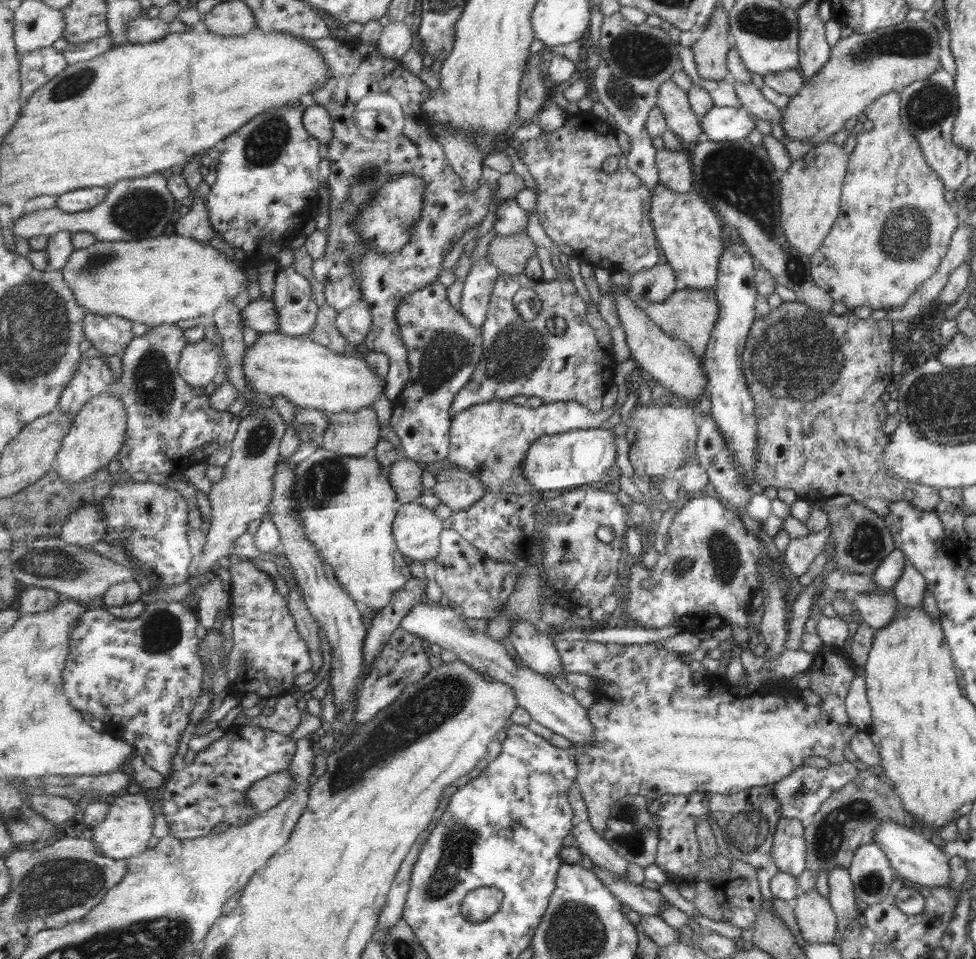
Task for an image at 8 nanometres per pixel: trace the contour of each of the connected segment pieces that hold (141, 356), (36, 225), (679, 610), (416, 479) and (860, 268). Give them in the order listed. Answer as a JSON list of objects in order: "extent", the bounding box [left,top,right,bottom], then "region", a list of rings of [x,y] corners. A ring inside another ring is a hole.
[{"extent":[108,324,243,480],"region":[[[177,324],[159,325],[128,345],[122,357],[122,374],[111,386],[109,392],[118,395],[128,412],[127,442],[117,458],[108,469],[116,480],[119,474],[130,474],[133,478],[145,477],[148,474],[165,474],[169,478],[180,478],[194,464],[207,464],[207,458],[221,448],[230,447],[238,434],[243,414],[231,414],[226,410],[217,410],[210,403],[209,394],[203,388],[191,386],[179,372],[182,353],[188,345],[185,331]]]},{"extent":[11,173,178,241],"region":[[[153,173],[149,176],[123,179],[116,182],[107,193],[105,202],[94,206],[91,210],[79,213],[63,212],[58,206],[42,209],[15,218],[11,228],[13,236],[21,236],[27,241],[34,236],[67,232],[90,232],[99,241],[127,241],[136,239],[157,238],[173,220],[178,200],[171,194],[168,177]]]},{"extent":[622,493,761,632],"region":[[[702,493],[695,495],[688,503],[676,513],[666,539],[665,552],[660,555],[657,563],[652,569],[647,569],[637,558],[631,565],[628,575],[629,598],[622,603],[622,614],[624,618],[635,620],[637,625],[661,628],[662,626],[675,626],[681,628],[686,626],[692,632],[700,630],[714,630],[718,626],[734,622],[739,628],[747,624],[747,606],[751,596],[755,594],[757,586],[761,586],[759,571],[755,576],[757,568],[757,554],[761,550],[759,540],[749,534],[739,518],[725,510],[713,493]],[[651,578],[650,589],[643,589],[641,581]]]},{"extent":[388,456,428,504],"region":[[[403,456],[388,470],[388,477],[398,494],[399,504],[419,502],[422,494],[428,491],[423,480],[425,468],[417,461]]]},{"extent":[805,92,958,311],"region":[[[887,92],[878,97],[871,105],[862,110],[862,114],[867,120],[872,122],[873,127],[869,131],[861,130],[856,134],[856,143],[853,150],[848,154],[847,168],[840,190],[840,205],[835,222],[831,225],[829,232],[821,241],[819,248],[805,261],[808,265],[807,275],[815,283],[815,286],[821,288],[833,303],[841,303],[846,309],[852,311],[856,307],[867,307],[872,310],[878,309],[897,309],[905,306],[907,301],[914,296],[918,286],[928,279],[937,268],[939,261],[944,257],[951,235],[958,225],[954,211],[943,199],[944,186],[942,180],[930,169],[920,153],[916,138],[907,130],[899,120],[898,106],[899,96],[895,92]]]}]

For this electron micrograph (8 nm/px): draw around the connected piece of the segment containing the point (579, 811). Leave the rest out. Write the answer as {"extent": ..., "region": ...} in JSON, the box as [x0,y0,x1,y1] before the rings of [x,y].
{"extent":[569,787,645,884],"region":[[[577,787],[569,792],[569,803],[575,812],[572,835],[577,848],[587,855],[593,864],[606,868],[635,884],[643,884],[645,882],[643,867],[613,851],[609,842],[593,828],[585,800]]]}

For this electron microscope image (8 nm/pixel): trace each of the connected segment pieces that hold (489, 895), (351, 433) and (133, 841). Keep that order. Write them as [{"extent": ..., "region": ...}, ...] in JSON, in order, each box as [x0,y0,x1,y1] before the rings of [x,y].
[{"extent":[462,887,503,924],"region":[[[494,887],[472,890],[462,905],[462,915],[475,924],[487,922],[502,906],[503,893]]]},{"extent":[322,407,384,457],"region":[[[372,407],[355,412],[330,413],[328,419],[330,420],[329,428],[325,432],[322,448],[332,450],[339,455],[363,457],[369,450],[377,447],[378,443],[384,438],[382,431],[379,430],[379,418],[377,418]]]},{"extent":[92,792,155,860],"region":[[[142,792],[121,795],[111,804],[107,819],[93,829],[92,841],[103,855],[115,860],[128,859],[147,850],[147,844],[153,838],[155,821],[151,803]]]}]

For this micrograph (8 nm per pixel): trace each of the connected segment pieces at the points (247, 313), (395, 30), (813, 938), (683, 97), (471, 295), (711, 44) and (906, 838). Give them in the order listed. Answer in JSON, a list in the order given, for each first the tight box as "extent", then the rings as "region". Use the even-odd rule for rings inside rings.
[{"extent":[241,296,279,335],"region":[[[256,296],[255,300],[247,301],[241,308],[241,320],[258,335],[279,331],[279,312],[273,297]]]},{"extent":[378,20,415,60],"region":[[[406,20],[404,22],[389,22],[388,25],[385,25],[378,45],[381,46],[382,52],[387,58],[400,60],[409,52],[413,42],[415,42],[415,34],[409,28],[409,21]]]},{"extent":[792,887,835,943],"region":[[[815,887],[801,892],[792,901],[793,914],[801,935],[807,942],[831,943],[835,934],[835,915],[829,902]]]},{"extent":[658,81,706,143],"region":[[[673,81],[663,82],[659,90],[658,107],[664,112],[668,129],[684,143],[699,143],[706,139],[700,120],[692,109],[689,95]]]},{"extent":[460,255,503,327],"region":[[[485,255],[473,265],[464,282],[460,308],[475,327],[481,327],[487,321],[495,281],[501,273],[503,272],[490,261],[488,255]]]},{"extent":[693,7,731,80],"region":[[[721,7],[714,10],[709,30],[699,35],[693,43],[695,62],[699,74],[705,80],[729,80],[730,76],[725,67],[725,54],[731,47],[730,29],[727,24],[727,13]]]},{"extent":[873,822,950,888],"region":[[[881,822],[875,827],[873,843],[883,851],[895,876],[927,888],[948,885],[950,879],[947,860],[949,857],[940,850],[934,840],[928,839],[924,834],[915,834],[912,829],[897,823]]]}]

